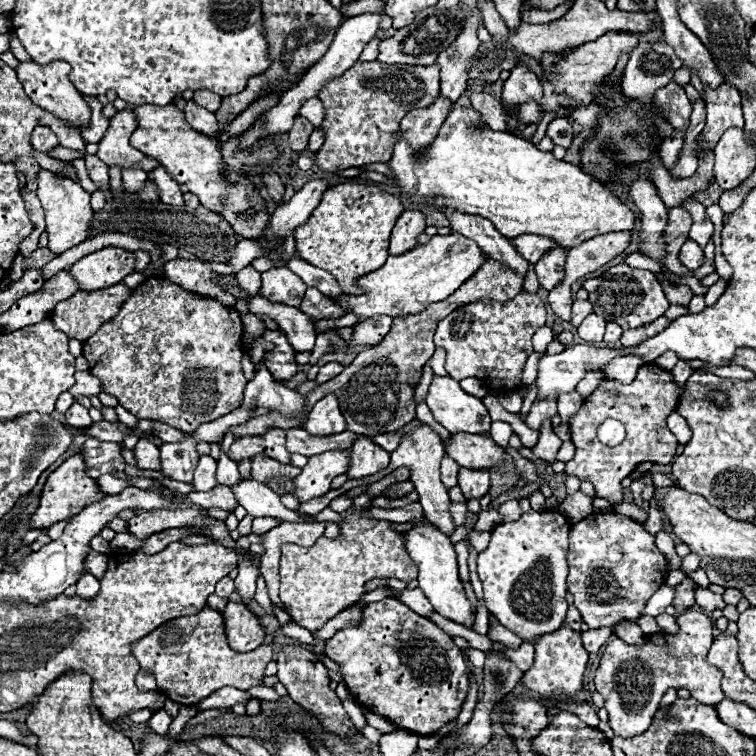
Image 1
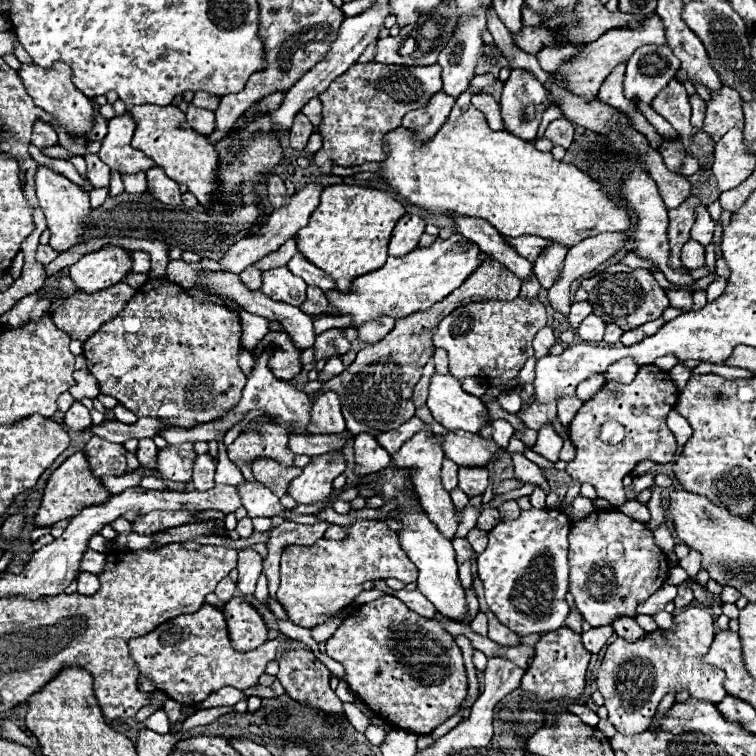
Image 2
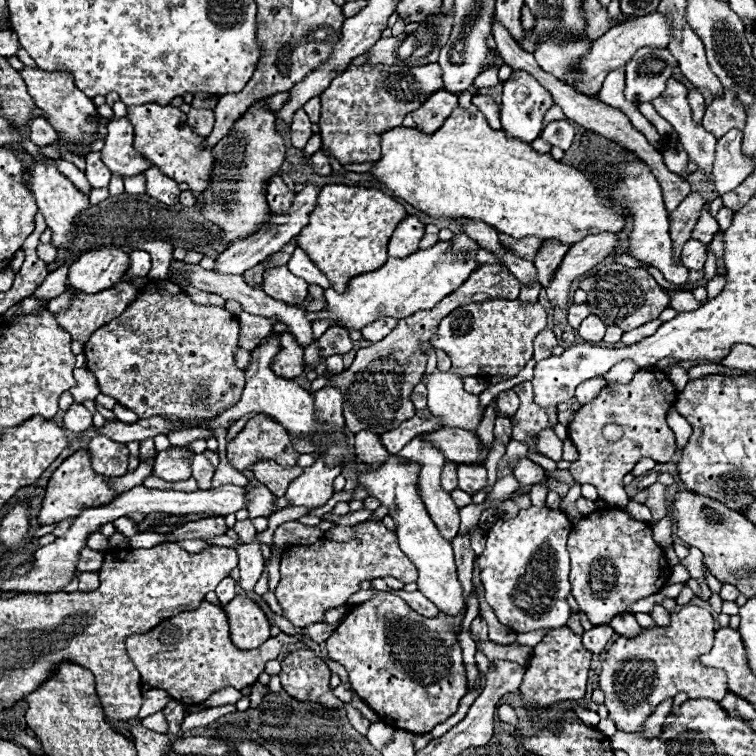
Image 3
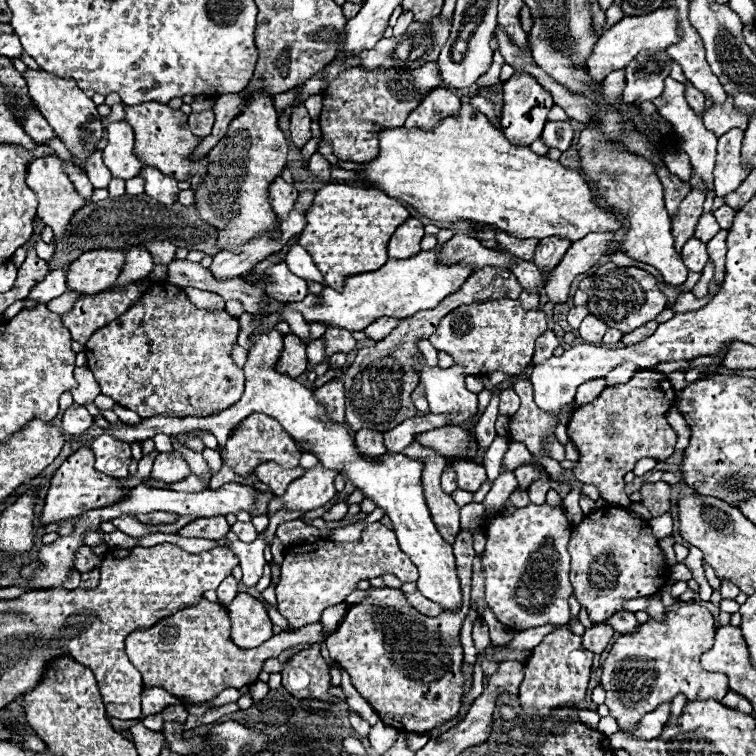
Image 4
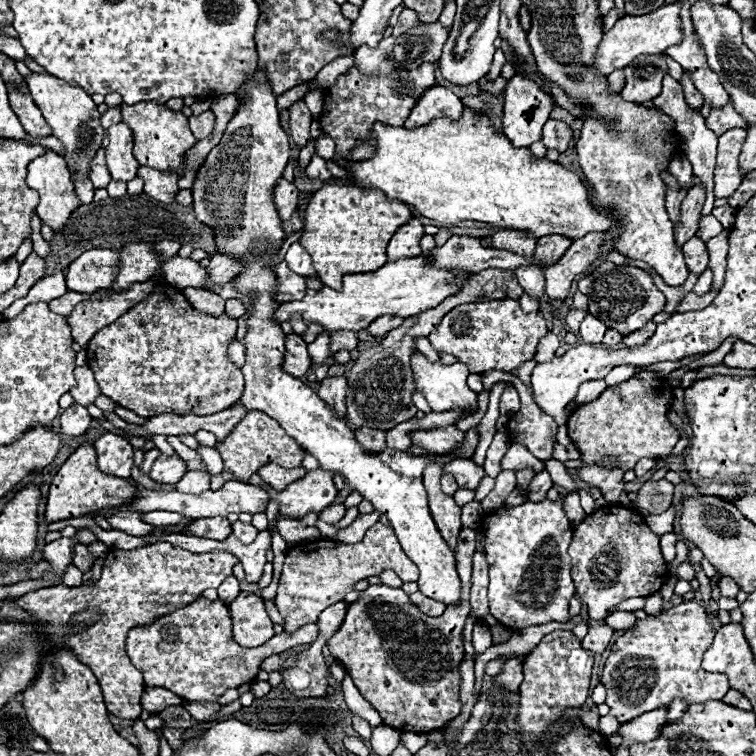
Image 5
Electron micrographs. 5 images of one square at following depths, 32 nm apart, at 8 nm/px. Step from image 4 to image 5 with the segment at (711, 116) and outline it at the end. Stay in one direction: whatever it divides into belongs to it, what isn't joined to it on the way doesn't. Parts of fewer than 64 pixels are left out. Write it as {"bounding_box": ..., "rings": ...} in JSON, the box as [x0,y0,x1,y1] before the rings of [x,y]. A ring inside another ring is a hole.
{"bounding_box":[706,102,746,136],"rings":[[[730,102],[720,110],[710,110],[710,114],[706,116],[706,126],[714,130],[714,134],[722,136],[730,128],[746,128],[746,120],[734,110]]]}

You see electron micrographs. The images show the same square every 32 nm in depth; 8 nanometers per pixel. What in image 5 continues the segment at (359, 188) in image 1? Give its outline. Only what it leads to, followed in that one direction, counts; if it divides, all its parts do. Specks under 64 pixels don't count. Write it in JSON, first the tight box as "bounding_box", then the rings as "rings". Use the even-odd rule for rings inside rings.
{"bounding_box":[300,184,412,290],"rings":[[[326,184],[316,190],[306,208],[306,234],[300,238],[304,250],[312,256],[318,278],[338,290],[344,274],[374,272],[386,264],[386,246],[394,232],[410,222],[412,212],[400,200],[388,200],[380,190],[356,186]]]}

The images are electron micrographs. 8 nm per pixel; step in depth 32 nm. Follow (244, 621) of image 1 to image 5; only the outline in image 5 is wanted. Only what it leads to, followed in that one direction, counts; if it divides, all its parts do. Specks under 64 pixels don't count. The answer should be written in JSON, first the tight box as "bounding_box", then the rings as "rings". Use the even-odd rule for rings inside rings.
{"bounding_box":[228,592,274,648],"rings":[[[240,592],[228,606],[234,640],[244,648],[256,648],[274,636],[274,624],[264,610],[264,600],[250,592]]]}

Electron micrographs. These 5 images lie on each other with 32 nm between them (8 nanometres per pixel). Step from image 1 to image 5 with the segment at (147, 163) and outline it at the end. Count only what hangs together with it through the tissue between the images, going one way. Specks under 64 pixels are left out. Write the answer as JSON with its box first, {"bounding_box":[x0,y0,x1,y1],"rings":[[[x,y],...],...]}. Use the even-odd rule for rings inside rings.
{"bounding_box":[106,122,140,182],"rings":[[[120,122],[108,128],[108,136],[110,144],[106,146],[106,164],[110,176],[112,180],[130,182],[136,178],[136,170],[140,166],[132,156],[132,132],[124,122]]]}

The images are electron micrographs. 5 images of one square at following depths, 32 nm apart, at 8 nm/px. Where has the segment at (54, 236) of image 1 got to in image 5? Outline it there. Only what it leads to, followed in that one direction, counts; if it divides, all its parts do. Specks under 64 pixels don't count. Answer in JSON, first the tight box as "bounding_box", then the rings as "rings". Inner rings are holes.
{"bounding_box":[26,150,80,232],"rings":[[[48,150],[46,154],[34,158],[28,164],[28,172],[26,172],[26,184],[38,192],[40,200],[36,206],[38,216],[42,218],[44,224],[52,226],[56,232],[62,230],[62,226],[68,222],[68,216],[80,206],[78,196],[74,194],[74,184],[70,180],[70,172],[66,168],[66,162],[62,156],[58,156],[54,150]]]}

